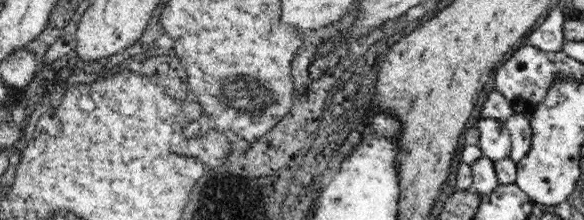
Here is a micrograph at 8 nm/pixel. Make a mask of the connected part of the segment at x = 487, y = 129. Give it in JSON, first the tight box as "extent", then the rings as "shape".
{"extent":[475,117,511,161],"shape":[[[480,117],[475,124],[479,130],[479,143],[483,155],[491,161],[510,157],[511,136],[505,123],[489,117]]]}

